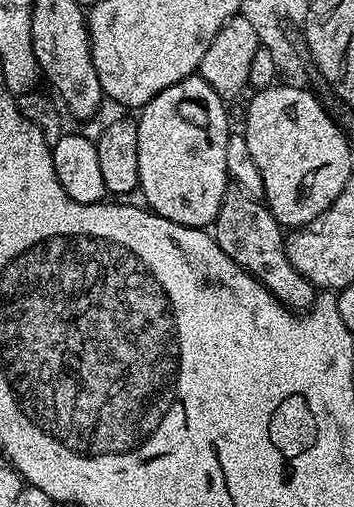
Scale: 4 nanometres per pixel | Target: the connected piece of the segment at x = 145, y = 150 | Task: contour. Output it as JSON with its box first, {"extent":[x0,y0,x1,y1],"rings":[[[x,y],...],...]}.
{"extent":[137,76,229,229],"rings":[[[186,76],[181,82],[161,90],[161,94],[144,104],[137,116],[137,174],[138,191],[143,192],[142,203],[161,218],[177,222],[181,226],[206,229],[214,225],[221,210],[223,195],[227,192],[229,177],[227,174],[227,108],[224,97],[209,86],[202,76]]]}

